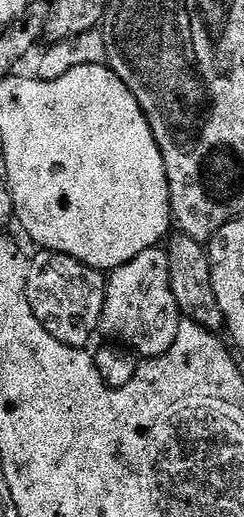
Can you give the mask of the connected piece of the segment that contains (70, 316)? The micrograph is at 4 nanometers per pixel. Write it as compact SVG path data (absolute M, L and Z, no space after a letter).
M39 250L30 259L27 290L32 313L56 341L72 348L85 348L100 329L106 277L97 268L58 252Z

